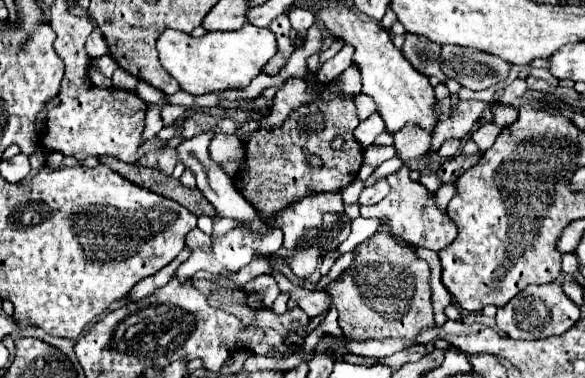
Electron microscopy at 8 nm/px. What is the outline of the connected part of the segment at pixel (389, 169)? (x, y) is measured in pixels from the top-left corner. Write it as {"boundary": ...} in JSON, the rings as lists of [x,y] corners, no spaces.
{"boundary":[[[393,157],[392,159],[383,162],[364,182],[365,187],[372,187],[381,178],[394,173],[394,171],[397,171],[402,165],[403,161],[397,157]]]}

